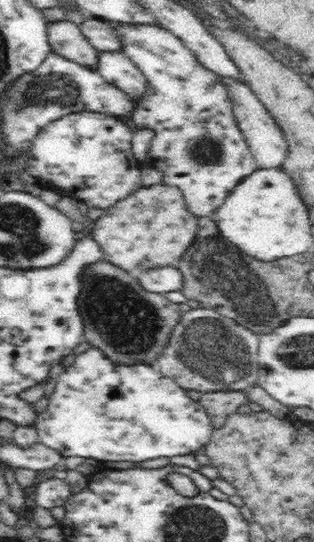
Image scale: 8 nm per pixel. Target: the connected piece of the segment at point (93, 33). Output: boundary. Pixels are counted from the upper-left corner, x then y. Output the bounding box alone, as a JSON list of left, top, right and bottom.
[80,16,124,52]

